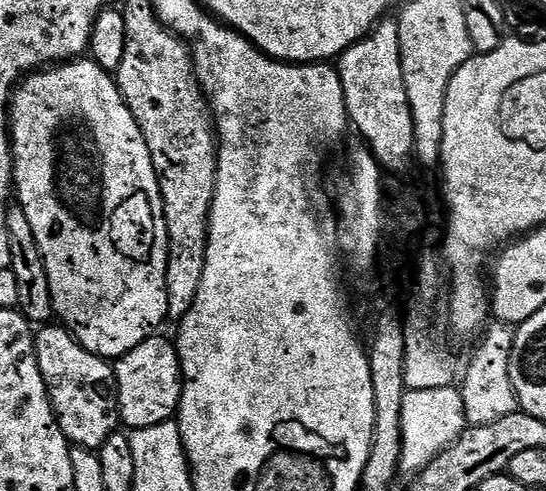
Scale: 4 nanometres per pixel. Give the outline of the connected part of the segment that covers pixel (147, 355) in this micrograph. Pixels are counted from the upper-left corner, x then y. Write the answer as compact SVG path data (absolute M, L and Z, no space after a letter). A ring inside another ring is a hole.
M152 336L137 344L114 363L115 384L119 388L119 417L131 430L153 428L153 424L172 421L178 415L183 395L183 368L174 341Z

